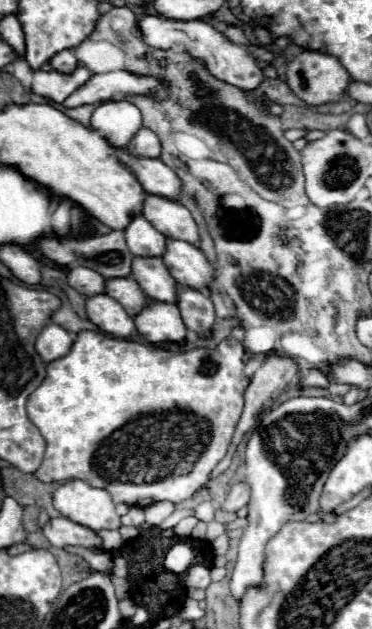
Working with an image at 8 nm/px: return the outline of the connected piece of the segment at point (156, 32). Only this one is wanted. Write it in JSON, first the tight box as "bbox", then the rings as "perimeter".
{"bbox":[139,16,265,92],"perimeter":[[[147,16],[139,22],[139,28],[143,32],[143,40],[149,46],[169,50],[169,48],[181,44],[187,54],[191,54],[197,62],[201,62],[209,70],[211,76],[215,76],[217,80],[227,82],[231,86],[237,86],[243,92],[255,90],[265,80],[265,74],[255,64],[253,56],[249,56],[245,46],[237,46],[237,44],[229,42],[223,34],[219,34],[215,28],[211,28],[203,20],[179,22],[179,20],[167,20],[167,18],[161,18],[161,16]]]}

